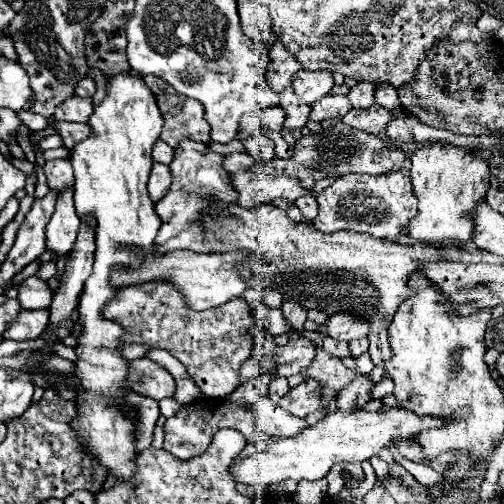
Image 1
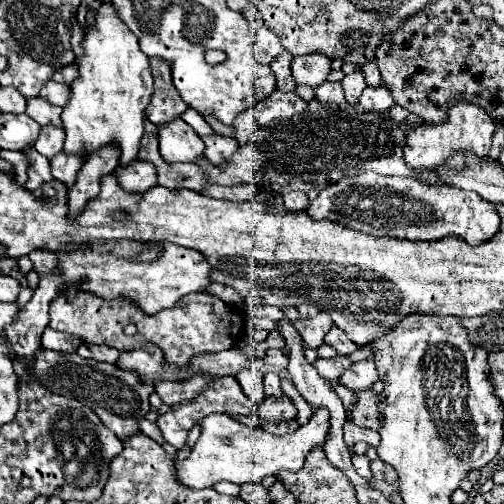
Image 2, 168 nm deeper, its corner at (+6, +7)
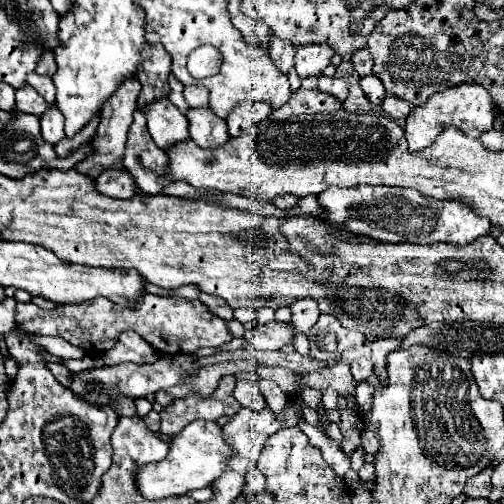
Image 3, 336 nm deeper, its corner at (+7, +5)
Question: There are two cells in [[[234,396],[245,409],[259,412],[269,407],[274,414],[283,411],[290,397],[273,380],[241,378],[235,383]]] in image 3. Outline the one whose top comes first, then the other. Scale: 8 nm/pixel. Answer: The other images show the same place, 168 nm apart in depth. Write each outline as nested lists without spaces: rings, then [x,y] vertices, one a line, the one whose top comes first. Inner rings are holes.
[[[241,378],[235,384],[234,396],[241,404],[241,407],[254,410],[254,412],[259,412],[266,408],[265,399],[260,392],[257,378],[251,380]]]
[[[257,379],[262,397],[265,399],[266,407],[273,410],[274,414],[283,411],[290,397],[285,394],[273,380]]]

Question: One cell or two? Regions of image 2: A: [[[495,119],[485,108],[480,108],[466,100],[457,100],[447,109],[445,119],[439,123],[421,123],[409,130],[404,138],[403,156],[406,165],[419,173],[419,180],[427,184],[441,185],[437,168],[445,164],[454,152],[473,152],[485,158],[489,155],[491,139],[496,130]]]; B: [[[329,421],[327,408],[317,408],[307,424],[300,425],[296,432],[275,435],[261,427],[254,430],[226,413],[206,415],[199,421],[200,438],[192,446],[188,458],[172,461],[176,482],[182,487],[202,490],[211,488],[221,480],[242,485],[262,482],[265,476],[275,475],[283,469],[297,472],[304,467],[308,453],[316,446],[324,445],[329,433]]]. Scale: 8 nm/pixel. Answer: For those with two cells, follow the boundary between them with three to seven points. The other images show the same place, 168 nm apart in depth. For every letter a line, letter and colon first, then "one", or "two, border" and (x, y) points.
A: one
B: one

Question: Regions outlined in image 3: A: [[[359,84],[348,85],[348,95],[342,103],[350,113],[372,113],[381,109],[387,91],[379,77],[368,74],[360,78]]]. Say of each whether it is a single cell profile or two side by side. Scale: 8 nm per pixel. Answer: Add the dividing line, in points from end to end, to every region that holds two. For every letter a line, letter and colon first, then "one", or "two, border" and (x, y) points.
A: two, border (359, 84), (364, 95), (375, 109)

